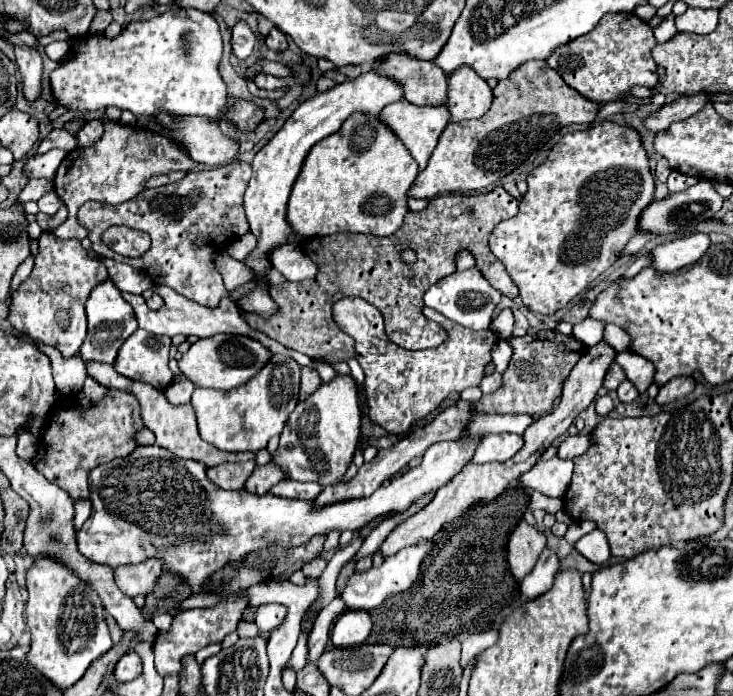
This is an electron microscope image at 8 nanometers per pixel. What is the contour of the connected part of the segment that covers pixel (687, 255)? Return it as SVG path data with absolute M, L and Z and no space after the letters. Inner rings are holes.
M690 234L650 250L650 266L658 272L676 272L688 264L694 264L710 246L708 234Z

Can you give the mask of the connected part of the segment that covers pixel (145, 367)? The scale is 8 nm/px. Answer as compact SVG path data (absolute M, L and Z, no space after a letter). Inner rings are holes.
M136 330L120 348L114 370L130 380L140 380L152 386L168 386L174 376L168 368L170 338Z

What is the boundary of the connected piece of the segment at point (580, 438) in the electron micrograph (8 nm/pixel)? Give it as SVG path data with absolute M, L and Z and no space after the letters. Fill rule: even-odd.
M574 434L574 436L566 436L558 448L558 456L560 458L574 458L584 454L590 446L594 444L592 434Z

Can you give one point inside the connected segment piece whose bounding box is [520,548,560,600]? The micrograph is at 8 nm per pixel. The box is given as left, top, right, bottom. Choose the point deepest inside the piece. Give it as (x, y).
(540, 580)

